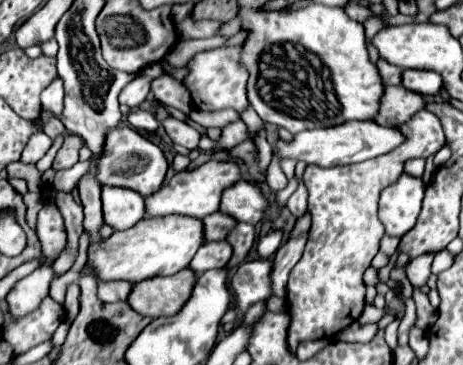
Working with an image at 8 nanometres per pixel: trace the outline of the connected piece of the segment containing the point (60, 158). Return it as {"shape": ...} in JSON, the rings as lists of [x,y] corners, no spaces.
{"shape":[[[69,134],[65,136],[65,142],[61,146],[61,150],[57,152],[55,156],[55,162],[53,162],[53,168],[55,170],[63,170],[63,168],[71,168],[73,164],[77,164],[79,160],[79,150],[83,148],[83,140],[75,134]]]}

